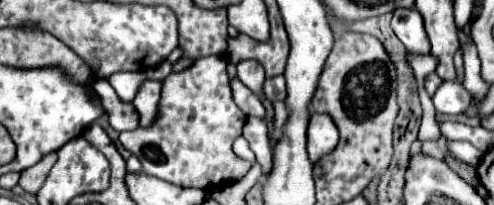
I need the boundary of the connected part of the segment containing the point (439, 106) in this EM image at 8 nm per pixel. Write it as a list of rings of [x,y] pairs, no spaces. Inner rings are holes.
[[[442,81],[442,85],[436,89],[434,105],[436,105],[436,111],[440,113],[458,115],[470,107],[472,103],[470,99],[472,99],[470,93],[456,81]]]

